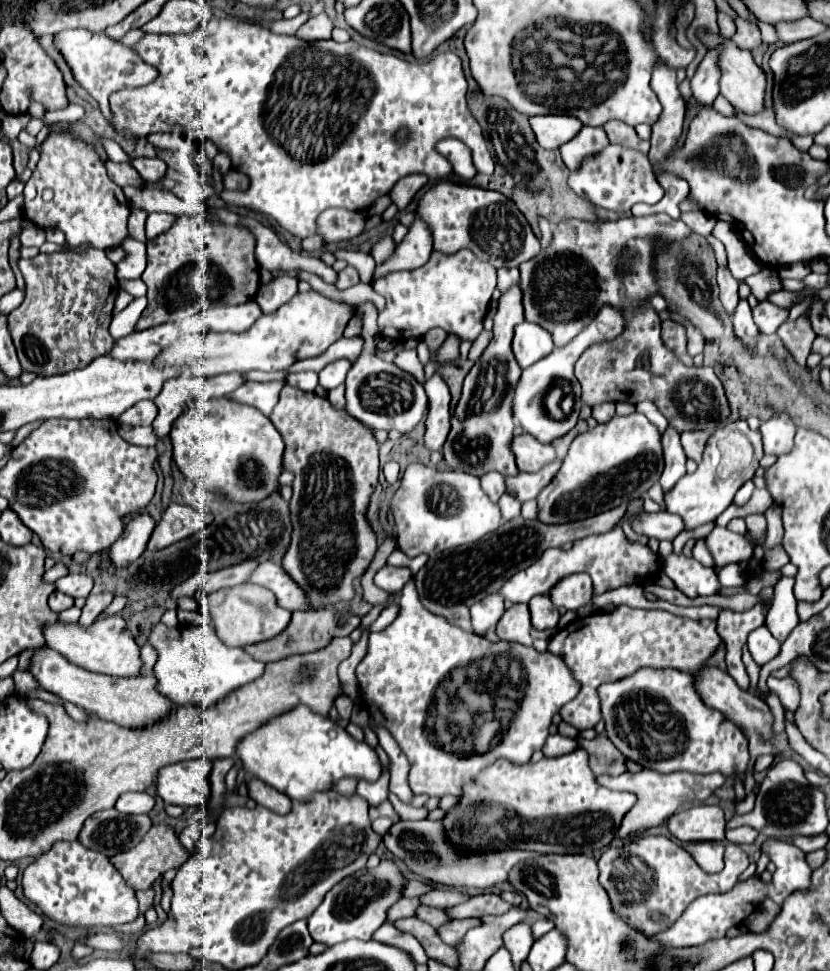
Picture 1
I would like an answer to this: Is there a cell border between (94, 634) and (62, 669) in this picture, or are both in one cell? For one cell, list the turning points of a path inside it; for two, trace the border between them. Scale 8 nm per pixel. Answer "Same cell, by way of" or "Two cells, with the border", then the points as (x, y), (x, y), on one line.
Two cells, with the border (45, 646), (62, 654), (68, 662), (81, 666), (84, 670), (89, 670), (90, 672), (117, 677), (141, 675)

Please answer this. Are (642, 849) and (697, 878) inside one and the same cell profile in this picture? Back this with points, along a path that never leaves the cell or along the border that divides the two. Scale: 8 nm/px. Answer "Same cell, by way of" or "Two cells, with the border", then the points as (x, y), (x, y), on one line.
Same cell, by way of (647, 855)

